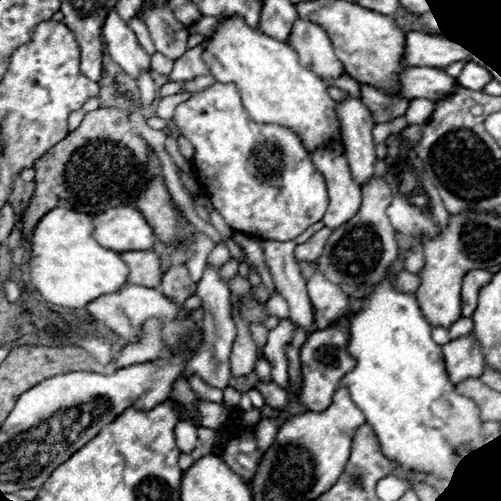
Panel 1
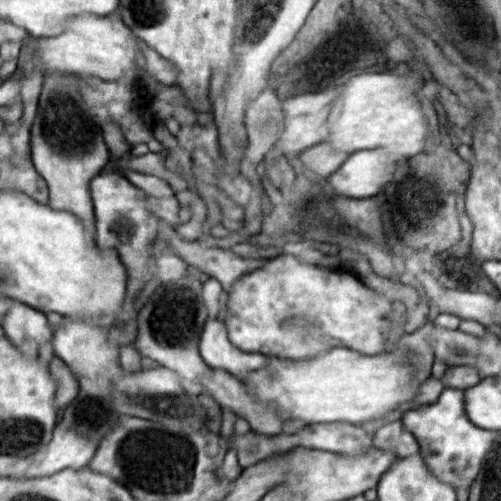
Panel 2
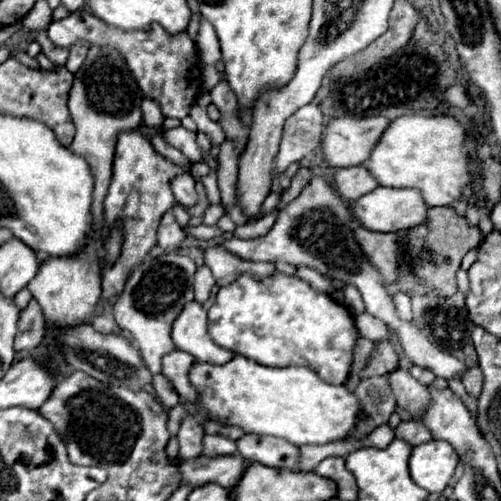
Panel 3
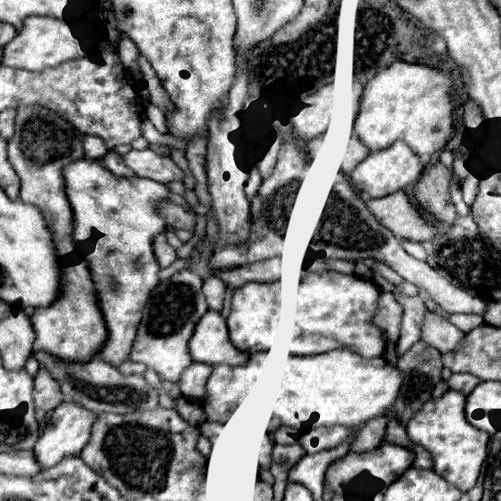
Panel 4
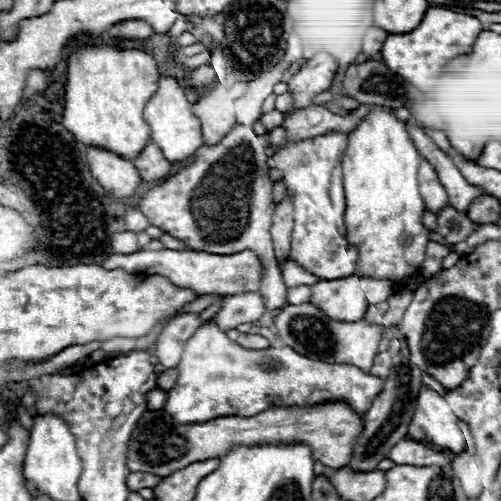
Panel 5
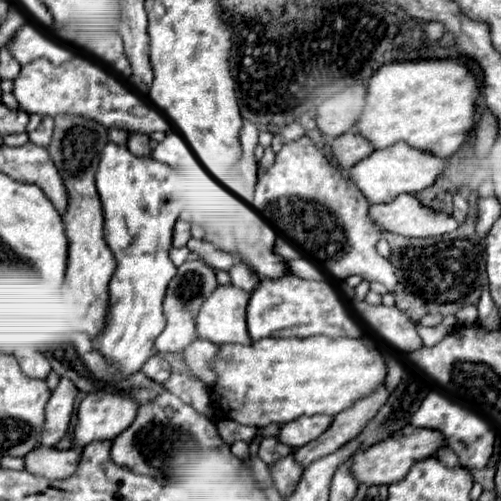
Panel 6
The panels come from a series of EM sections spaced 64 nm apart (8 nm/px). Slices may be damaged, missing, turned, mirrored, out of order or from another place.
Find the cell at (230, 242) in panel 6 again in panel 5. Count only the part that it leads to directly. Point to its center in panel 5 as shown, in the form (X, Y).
(242, 306)

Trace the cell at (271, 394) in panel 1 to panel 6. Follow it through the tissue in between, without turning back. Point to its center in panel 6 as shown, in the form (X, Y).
(177, 150)

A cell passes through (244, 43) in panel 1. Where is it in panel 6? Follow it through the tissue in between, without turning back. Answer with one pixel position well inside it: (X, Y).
(272, 381)

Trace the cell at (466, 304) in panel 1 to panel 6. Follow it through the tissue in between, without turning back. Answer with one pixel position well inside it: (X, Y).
(58, 415)

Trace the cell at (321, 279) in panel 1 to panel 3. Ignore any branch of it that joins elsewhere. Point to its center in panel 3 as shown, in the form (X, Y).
(171, 235)

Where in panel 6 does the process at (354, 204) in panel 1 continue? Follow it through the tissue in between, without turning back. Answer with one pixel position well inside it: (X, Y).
(221, 319)

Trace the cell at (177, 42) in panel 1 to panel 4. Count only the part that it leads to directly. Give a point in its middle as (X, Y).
(441, 333)

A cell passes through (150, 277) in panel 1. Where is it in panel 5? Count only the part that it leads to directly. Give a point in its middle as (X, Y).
(152, 165)

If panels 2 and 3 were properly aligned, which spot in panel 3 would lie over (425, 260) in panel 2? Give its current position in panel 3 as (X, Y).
(415, 309)

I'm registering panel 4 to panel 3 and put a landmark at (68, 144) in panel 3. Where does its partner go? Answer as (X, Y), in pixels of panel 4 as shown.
(16, 196)

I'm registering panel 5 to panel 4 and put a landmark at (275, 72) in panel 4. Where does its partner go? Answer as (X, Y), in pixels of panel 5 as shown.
(80, 227)

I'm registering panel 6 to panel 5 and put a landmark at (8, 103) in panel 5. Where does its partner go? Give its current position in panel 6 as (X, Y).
(404, 7)

